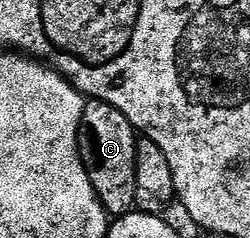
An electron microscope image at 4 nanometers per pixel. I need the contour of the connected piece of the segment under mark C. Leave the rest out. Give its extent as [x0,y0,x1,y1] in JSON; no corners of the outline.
[79,99,137,216]

